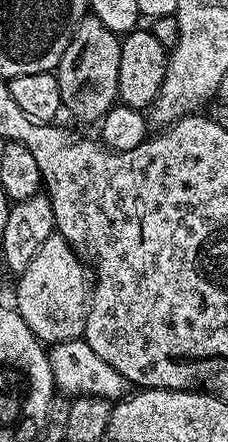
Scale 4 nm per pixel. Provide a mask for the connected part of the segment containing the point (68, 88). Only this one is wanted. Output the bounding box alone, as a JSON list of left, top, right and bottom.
[55,16,121,123]

